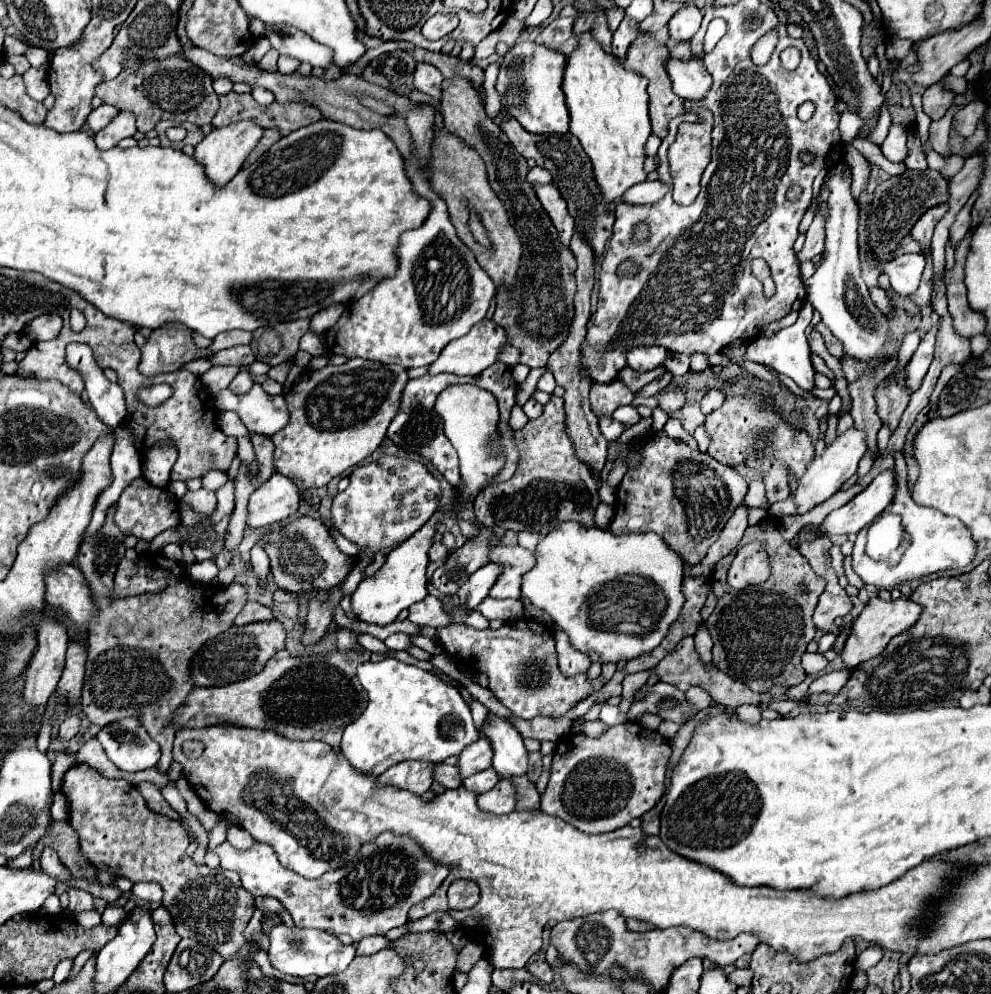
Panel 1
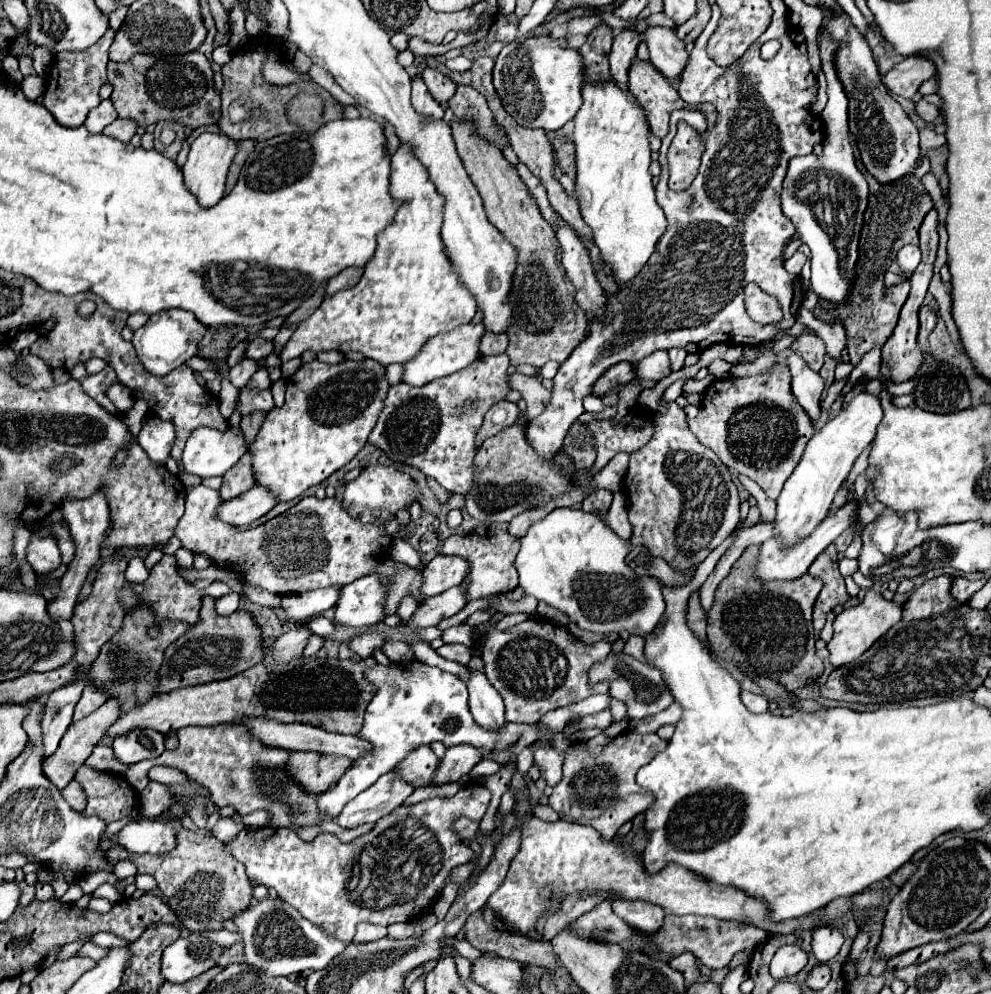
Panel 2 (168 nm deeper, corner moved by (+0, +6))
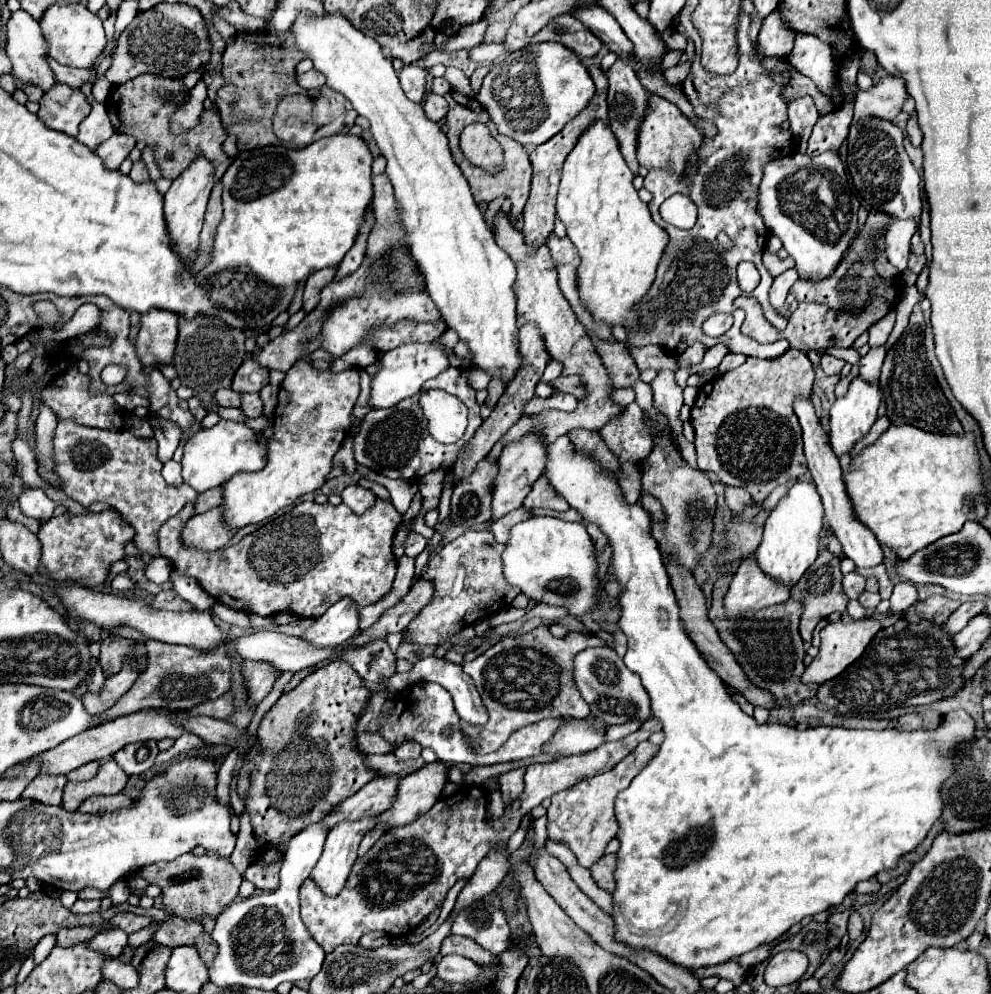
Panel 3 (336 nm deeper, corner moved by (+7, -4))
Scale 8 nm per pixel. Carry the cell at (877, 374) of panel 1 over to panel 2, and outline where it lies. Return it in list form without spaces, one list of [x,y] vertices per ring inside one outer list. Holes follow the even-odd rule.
[[[907,173],[907,177],[881,185],[881,189],[869,197],[859,241],[855,289],[851,291],[851,301],[847,305],[837,307],[849,331],[847,349],[853,365],[859,365],[865,353],[869,353],[873,347],[885,345],[885,341],[893,335],[899,321],[899,311],[909,295],[909,285],[895,285],[887,289],[883,283],[883,275],[903,245],[917,243],[919,225],[931,209],[933,209],[933,199],[929,197],[925,185],[915,173]]]

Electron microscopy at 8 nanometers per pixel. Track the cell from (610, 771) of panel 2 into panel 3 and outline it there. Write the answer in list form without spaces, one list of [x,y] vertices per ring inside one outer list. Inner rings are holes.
[[[644,741],[628,757],[624,757],[612,771],[594,775],[566,791],[556,793],[552,797],[552,805],[548,807],[548,839],[568,845],[576,855],[578,865],[592,867],[604,855],[606,843],[616,835],[616,819],[614,819],[616,795],[632,783],[632,779],[648,765],[648,761],[656,753],[658,745]]]

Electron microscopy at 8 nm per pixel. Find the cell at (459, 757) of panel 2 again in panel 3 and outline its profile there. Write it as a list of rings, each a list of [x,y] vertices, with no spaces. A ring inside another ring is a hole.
[[[428,763],[416,775],[408,775],[400,781],[392,805],[382,811],[376,823],[386,825],[388,829],[404,827],[432,809],[440,799],[442,787],[448,781],[448,767],[442,763]]]

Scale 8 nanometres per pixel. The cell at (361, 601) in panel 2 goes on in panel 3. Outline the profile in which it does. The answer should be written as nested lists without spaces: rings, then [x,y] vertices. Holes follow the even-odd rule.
[[[340,599],[306,629],[302,639],[318,649],[342,647],[358,633],[358,619],[358,607],[350,599]]]

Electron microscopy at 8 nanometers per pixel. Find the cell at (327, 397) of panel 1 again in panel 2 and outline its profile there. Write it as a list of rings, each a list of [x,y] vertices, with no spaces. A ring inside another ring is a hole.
[[[375,359],[341,361],[341,363],[333,363],[333,365],[331,365],[331,363],[321,363],[321,361],[303,363],[303,365],[299,367],[299,371],[297,371],[295,375],[291,375],[289,381],[287,381],[285,405],[283,405],[283,407],[277,407],[277,409],[273,409],[273,411],[267,413],[267,417],[265,417],[265,421],[263,421],[263,425],[261,425],[261,429],[259,429],[259,433],[257,433],[257,439],[255,439],[255,443],[251,445],[251,449],[249,449],[249,453],[253,455],[253,469],[255,469],[255,479],[257,479],[257,483],[269,487],[281,501],[291,501],[291,499],[303,495],[309,487],[315,487],[315,485],[323,483],[323,481],[325,481],[331,473],[335,473],[337,469],[345,467],[345,465],[363,449],[363,445],[367,443],[367,437],[369,437],[371,429],[375,427],[375,423],[377,423],[377,419],[379,419],[379,415],[381,415],[381,411],[383,411],[383,407],[385,407],[385,397],[387,397],[387,391],[389,391],[389,383],[387,383],[385,373],[387,373],[387,365],[383,365],[383,363],[375,361]]]

